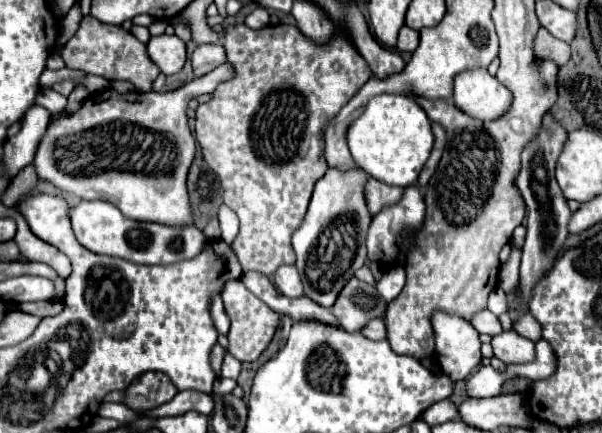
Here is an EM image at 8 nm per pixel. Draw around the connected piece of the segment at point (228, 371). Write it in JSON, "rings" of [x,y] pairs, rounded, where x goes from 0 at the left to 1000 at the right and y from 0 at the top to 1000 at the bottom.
{"rings":[[[374,820],[374,834],[370,834],[370,848],[367,848],[367,871],[384,871],[384,875],[394,875],[400,857],[400,838],[387,824],[387,820]]]}

